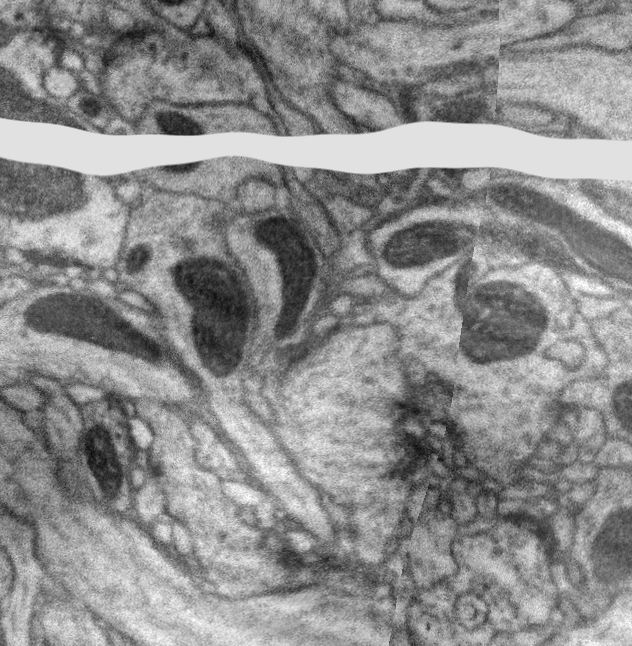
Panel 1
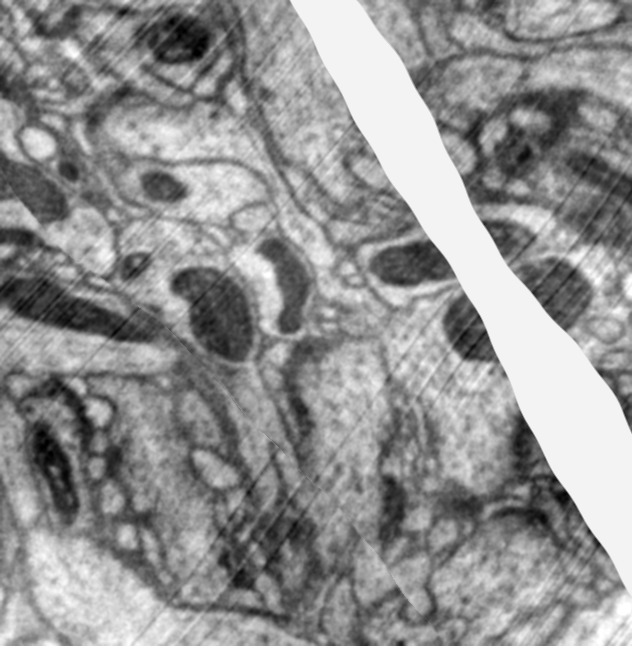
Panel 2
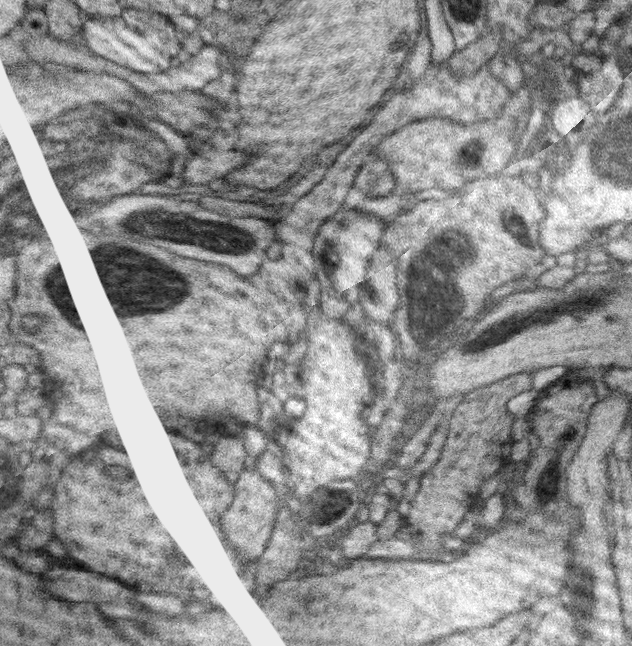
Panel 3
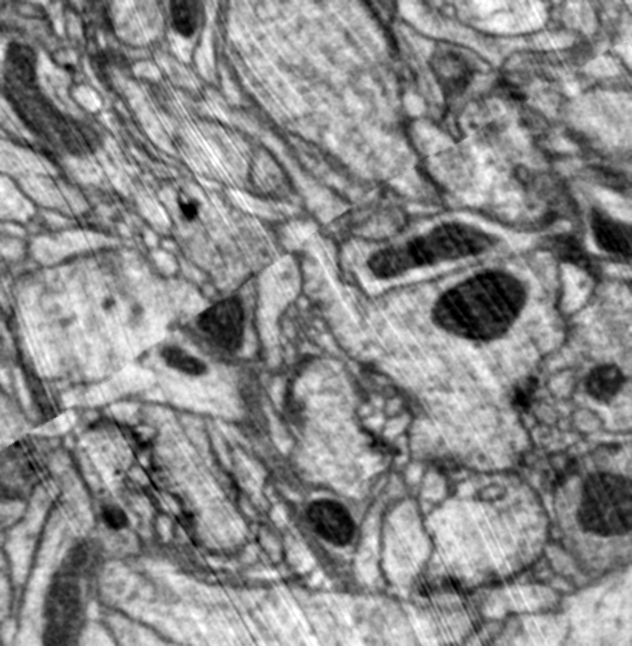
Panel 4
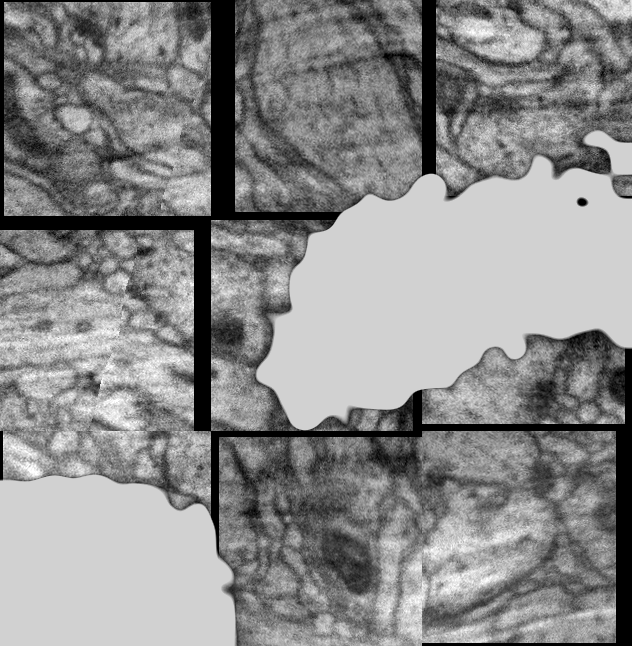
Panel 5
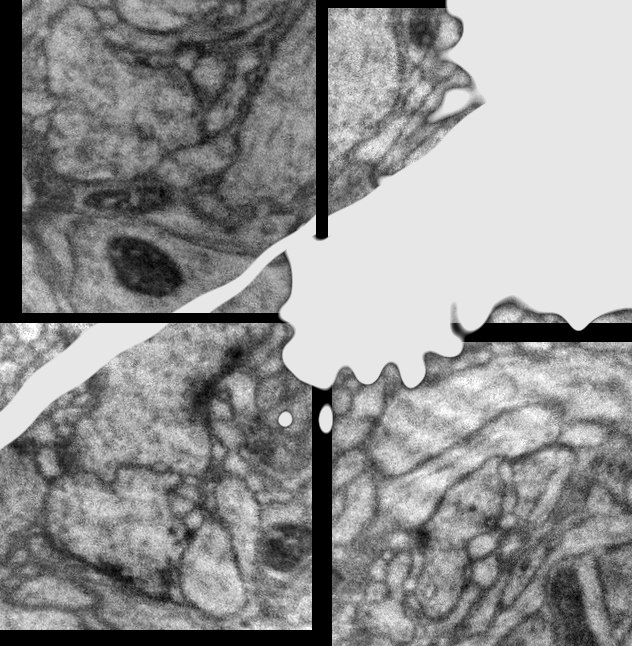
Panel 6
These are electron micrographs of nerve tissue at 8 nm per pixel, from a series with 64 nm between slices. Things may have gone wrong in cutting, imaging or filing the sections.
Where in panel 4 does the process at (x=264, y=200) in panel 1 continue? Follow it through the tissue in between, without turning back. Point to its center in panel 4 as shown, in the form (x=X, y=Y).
(x=265, y=174)

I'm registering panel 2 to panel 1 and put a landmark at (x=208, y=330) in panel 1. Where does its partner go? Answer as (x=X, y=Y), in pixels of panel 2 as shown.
(x=210, y=321)

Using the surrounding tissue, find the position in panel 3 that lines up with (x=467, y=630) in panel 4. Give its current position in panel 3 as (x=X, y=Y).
(x=136, y=626)

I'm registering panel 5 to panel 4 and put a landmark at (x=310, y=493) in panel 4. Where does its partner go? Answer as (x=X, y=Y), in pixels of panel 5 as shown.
(x=322, y=520)

